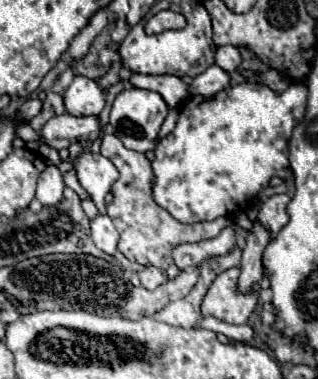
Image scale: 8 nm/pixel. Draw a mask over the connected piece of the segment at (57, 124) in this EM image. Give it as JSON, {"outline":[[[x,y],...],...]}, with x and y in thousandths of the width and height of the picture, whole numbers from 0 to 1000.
{"outline":[[[192,301],[192,306],[167,306],[123,343],[123,369],[85,375],[85,391],[97,401],[116,401],[129,380],[148,380],[173,396],[192,396],[192,391],[217,391],[236,375],[274,380],[305,359],[311,359],[311,317],[299,306],[236,311],[223,301]]]}

